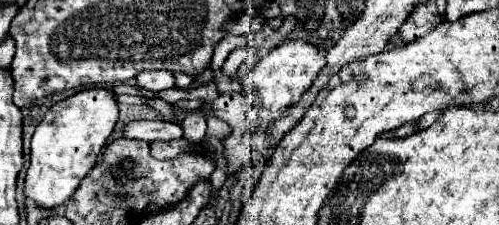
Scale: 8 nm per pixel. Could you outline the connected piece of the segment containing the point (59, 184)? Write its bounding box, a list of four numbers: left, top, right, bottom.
[25,88,117,208]

